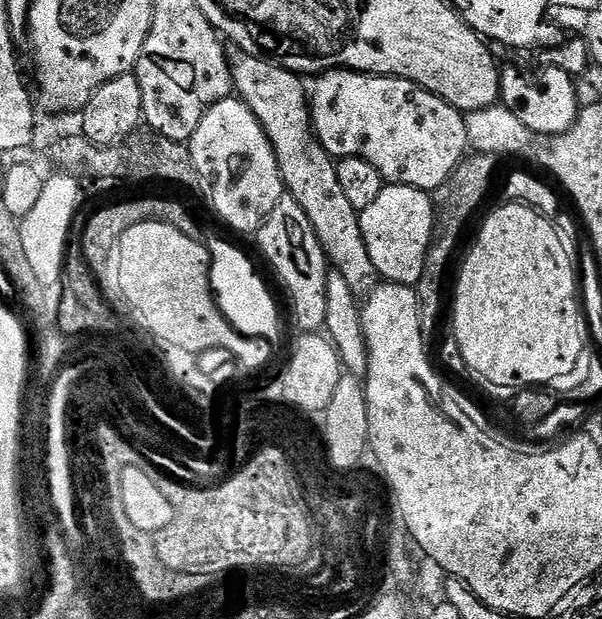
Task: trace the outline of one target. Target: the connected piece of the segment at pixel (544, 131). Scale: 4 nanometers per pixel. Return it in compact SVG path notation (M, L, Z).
M541 66L541 71L523 71L520 67L504 67L500 72L499 102L522 121L533 136L551 137L569 131L582 108L576 96L573 76L562 73L562 69Z

